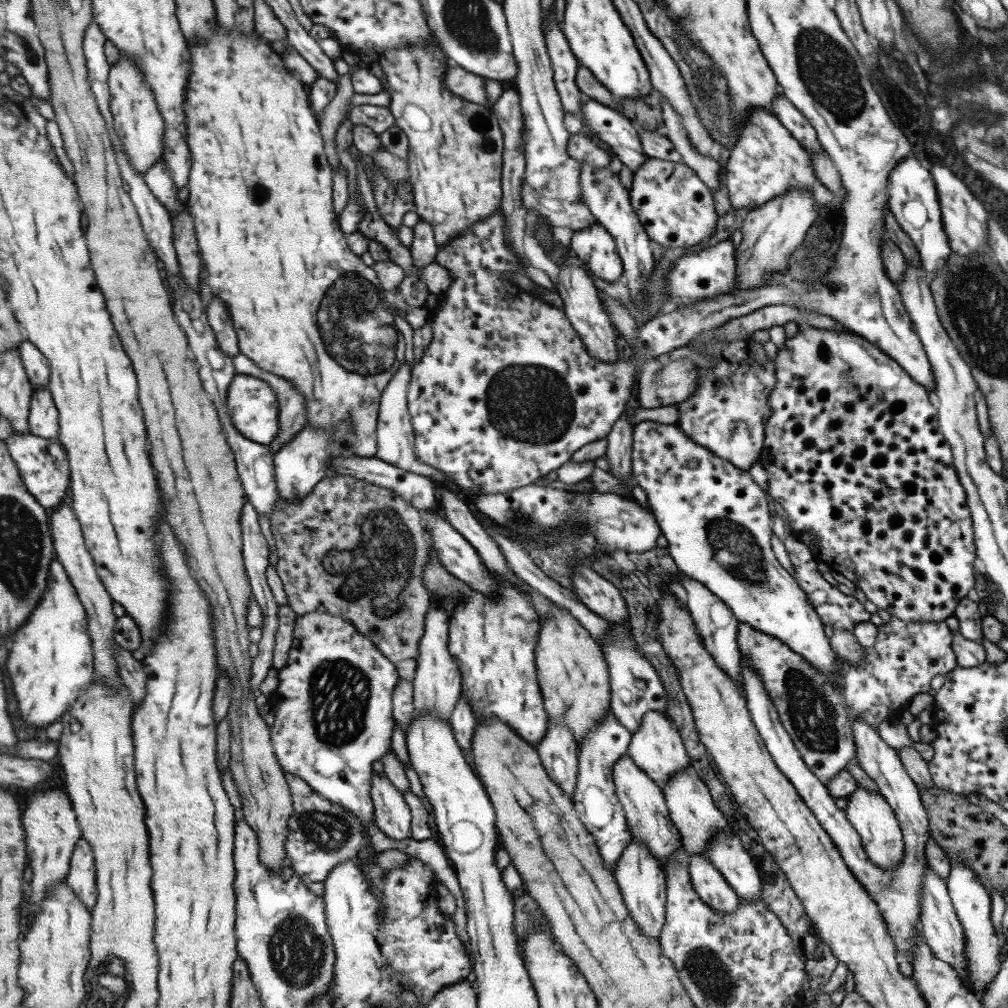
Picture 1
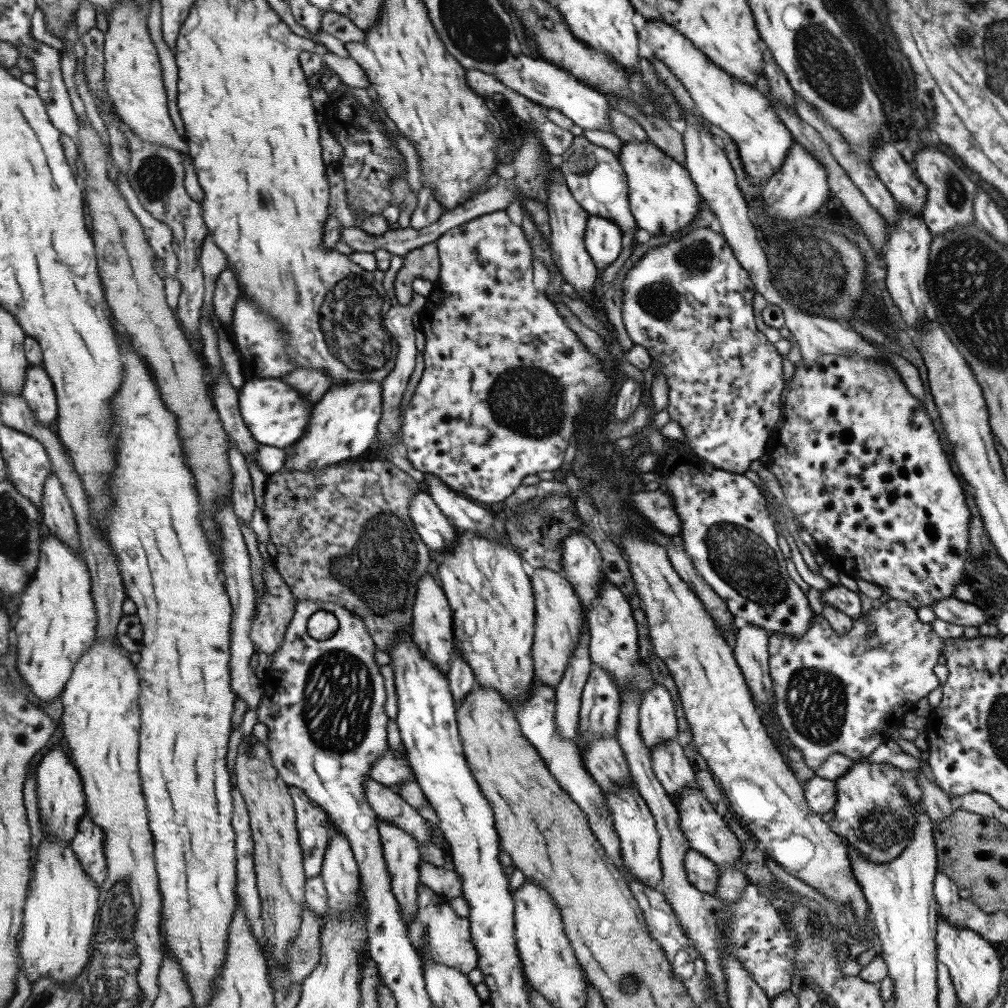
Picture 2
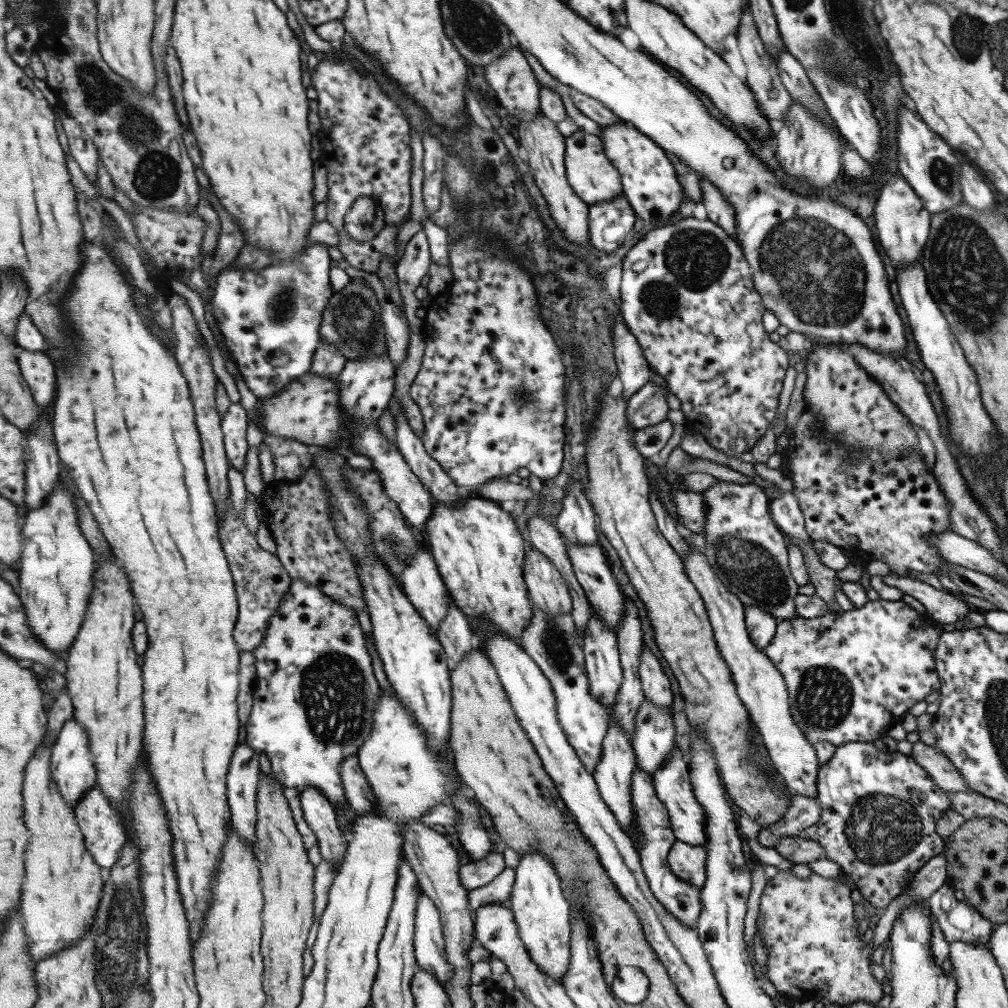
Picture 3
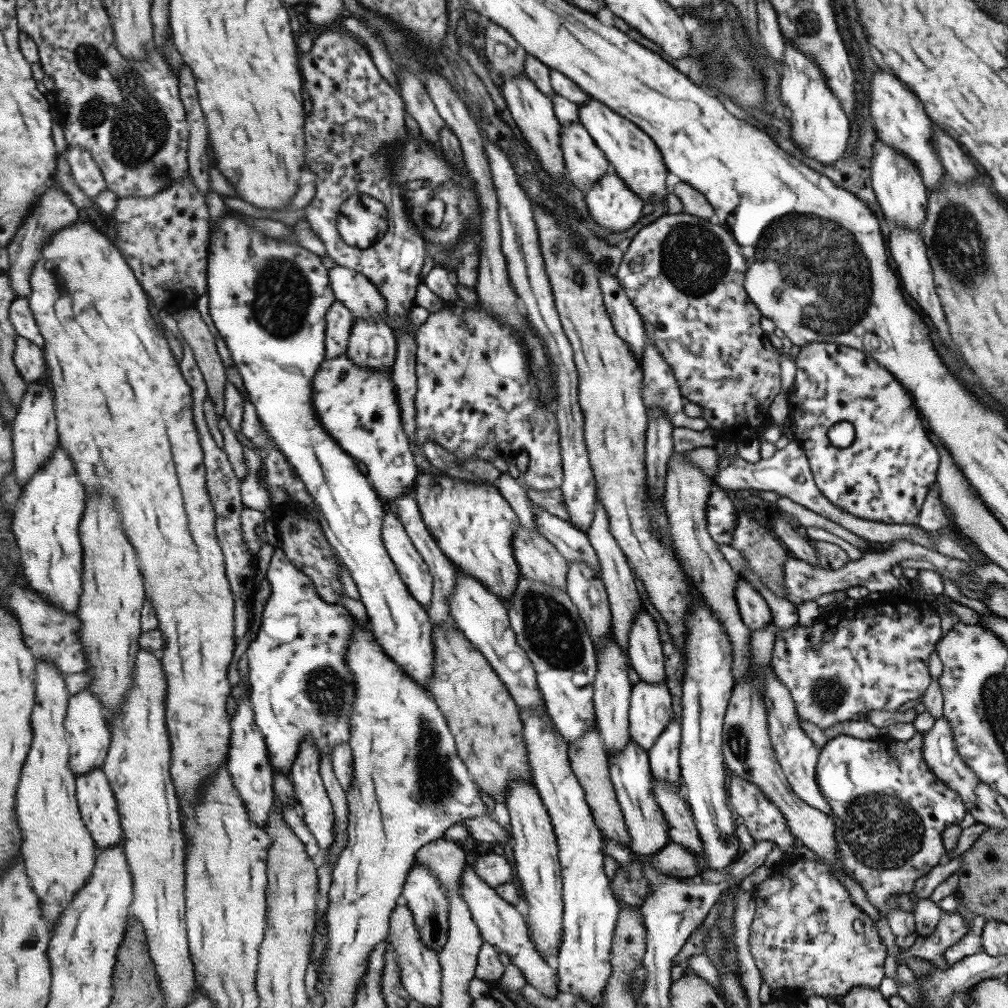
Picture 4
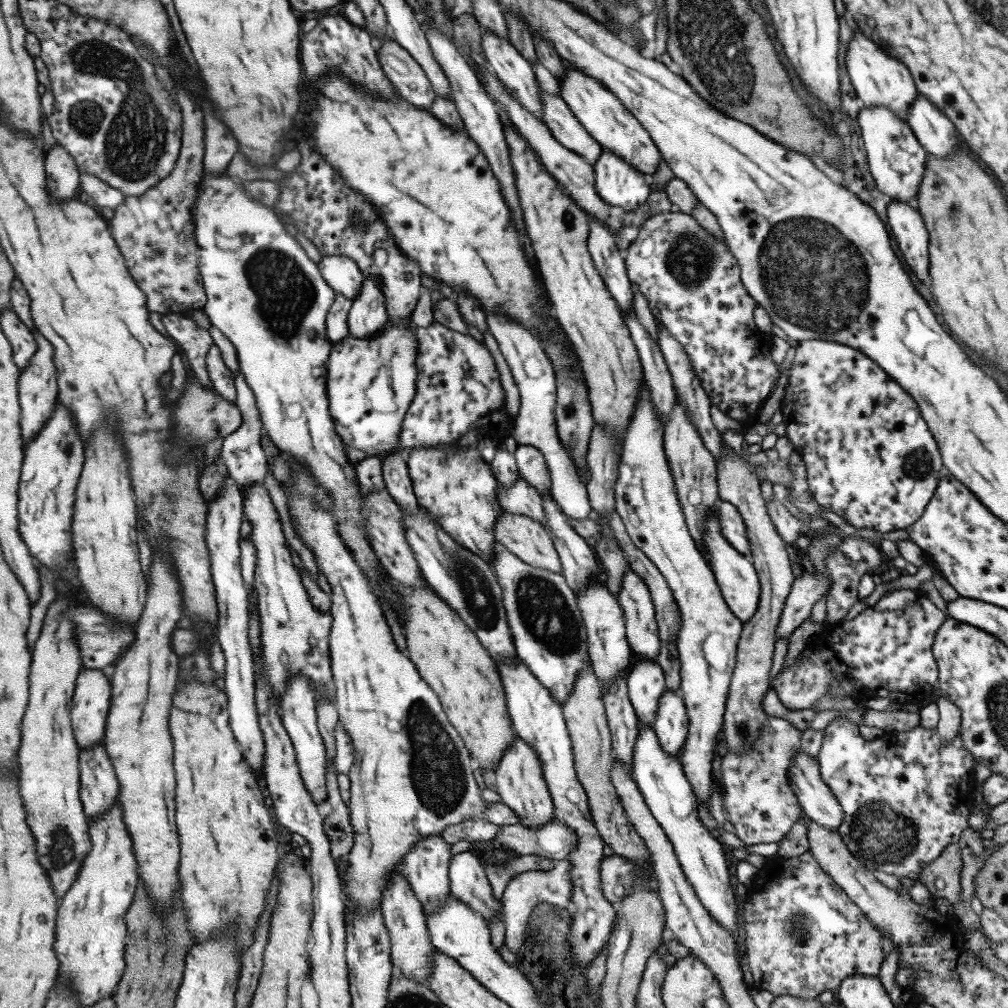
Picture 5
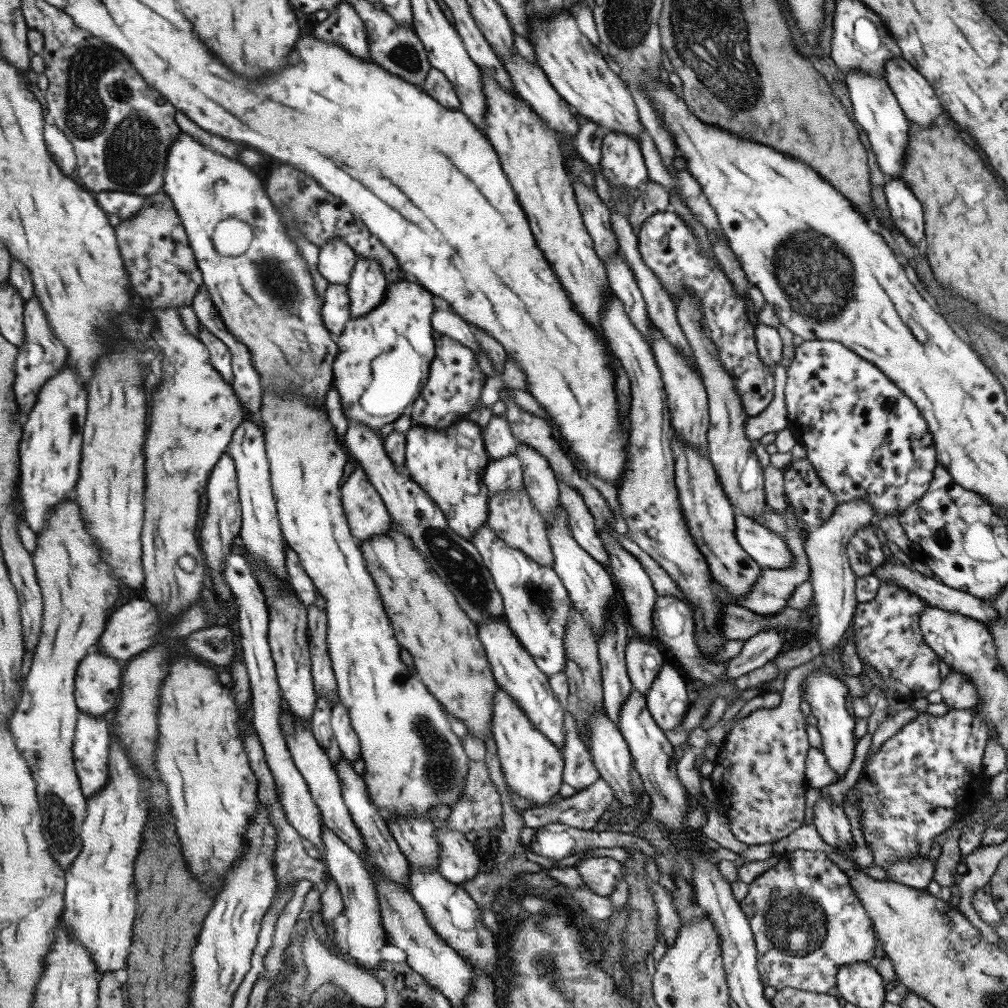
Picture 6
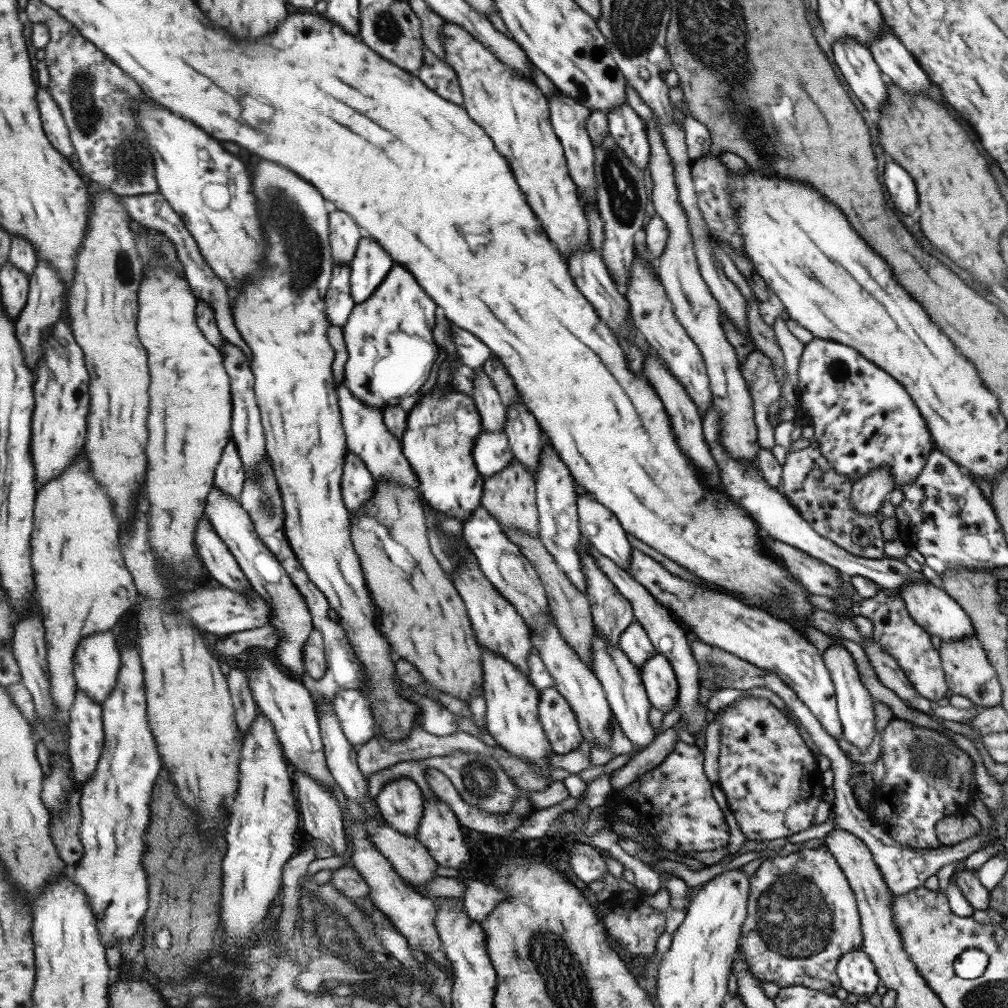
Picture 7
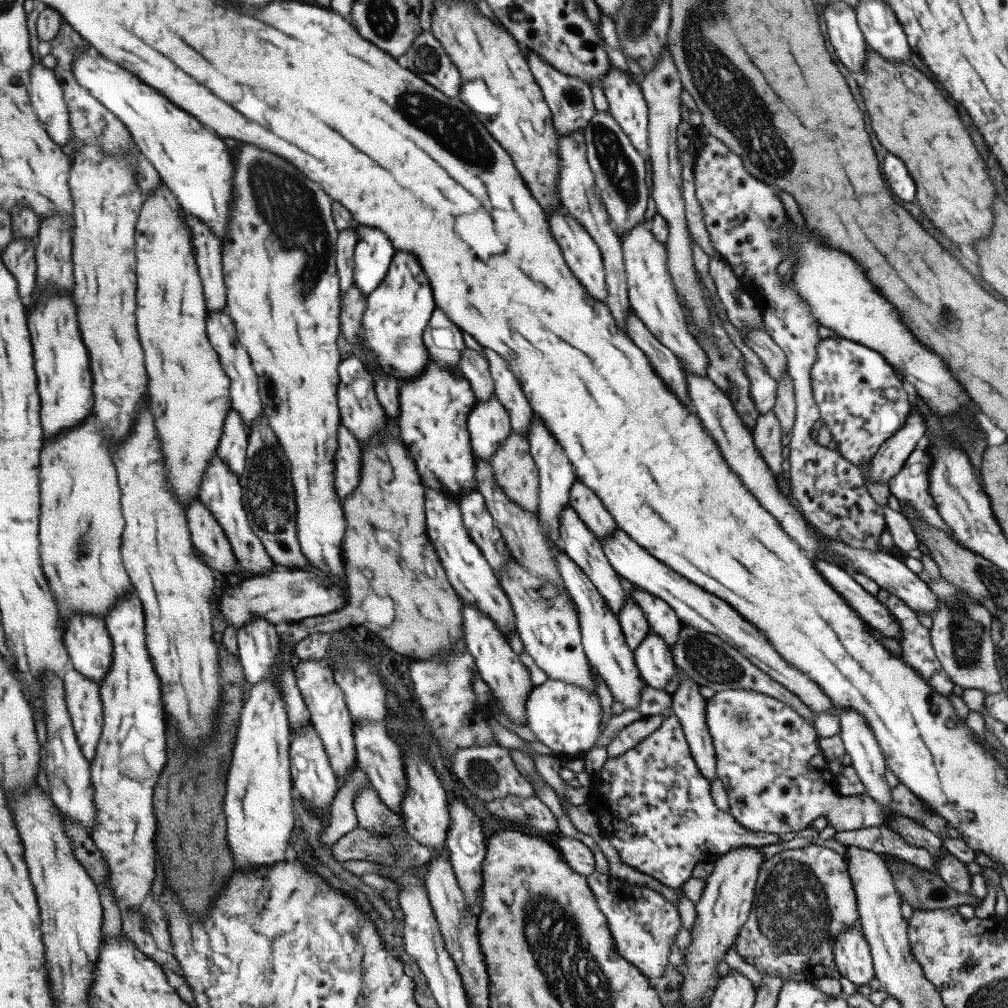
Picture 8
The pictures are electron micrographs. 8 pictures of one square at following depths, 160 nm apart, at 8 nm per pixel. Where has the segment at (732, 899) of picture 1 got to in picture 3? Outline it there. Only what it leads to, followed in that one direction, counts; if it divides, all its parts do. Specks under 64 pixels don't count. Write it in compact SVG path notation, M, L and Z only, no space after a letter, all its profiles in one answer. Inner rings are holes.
M676 840L668 850L667 864L672 873L687 884L701 888L705 882L706 850Z

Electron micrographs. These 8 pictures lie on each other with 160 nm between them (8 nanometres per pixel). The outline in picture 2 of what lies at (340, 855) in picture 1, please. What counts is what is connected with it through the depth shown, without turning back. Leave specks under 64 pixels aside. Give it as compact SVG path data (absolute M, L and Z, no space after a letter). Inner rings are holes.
M290 785L290 792L296 806L296 823L304 849L305 872L308 878L316 878L324 870L325 855L337 826L332 816L302 788Z

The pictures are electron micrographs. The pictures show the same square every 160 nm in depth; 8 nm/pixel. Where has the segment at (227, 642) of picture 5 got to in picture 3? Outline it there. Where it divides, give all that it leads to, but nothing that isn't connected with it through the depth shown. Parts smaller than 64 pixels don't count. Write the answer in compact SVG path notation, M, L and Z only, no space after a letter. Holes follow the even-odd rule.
M247 743L239 744L228 772L228 799L232 827L248 844L258 839L258 788L262 779L259 752Z

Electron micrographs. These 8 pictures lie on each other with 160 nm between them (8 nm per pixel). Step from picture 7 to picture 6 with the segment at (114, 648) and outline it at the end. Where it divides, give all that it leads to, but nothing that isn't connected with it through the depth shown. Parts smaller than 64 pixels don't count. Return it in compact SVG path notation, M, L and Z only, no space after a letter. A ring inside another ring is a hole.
M94 648L77 670L76 701L83 712L103 716L115 708L125 663Z

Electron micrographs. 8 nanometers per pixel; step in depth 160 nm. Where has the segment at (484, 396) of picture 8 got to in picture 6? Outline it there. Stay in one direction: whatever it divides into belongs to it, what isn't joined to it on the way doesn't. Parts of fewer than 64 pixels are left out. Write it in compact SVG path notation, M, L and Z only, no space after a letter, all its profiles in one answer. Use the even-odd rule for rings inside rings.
M491 417L488 420L482 429L482 439L488 458L505 458L516 451L517 442L503 417Z

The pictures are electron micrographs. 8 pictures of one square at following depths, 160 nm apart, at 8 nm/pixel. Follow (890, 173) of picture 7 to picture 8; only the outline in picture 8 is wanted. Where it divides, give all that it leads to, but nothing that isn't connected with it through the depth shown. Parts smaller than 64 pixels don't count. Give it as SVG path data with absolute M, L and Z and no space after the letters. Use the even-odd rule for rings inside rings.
M887 154L881 162L881 174L887 182L887 186L891 188L891 192L901 198L903 202L911 202L915 196L915 184L911 180L911 176L907 174L905 166L901 160L897 160L895 156Z

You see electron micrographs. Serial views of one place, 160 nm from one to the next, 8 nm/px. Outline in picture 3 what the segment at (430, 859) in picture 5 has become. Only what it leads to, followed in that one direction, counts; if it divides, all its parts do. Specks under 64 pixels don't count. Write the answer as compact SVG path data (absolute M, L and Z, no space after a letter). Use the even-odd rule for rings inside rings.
M422 890L417 897L413 930L416 966L433 976L442 987L446 986L445 982L452 976L453 965L446 957L438 910Z

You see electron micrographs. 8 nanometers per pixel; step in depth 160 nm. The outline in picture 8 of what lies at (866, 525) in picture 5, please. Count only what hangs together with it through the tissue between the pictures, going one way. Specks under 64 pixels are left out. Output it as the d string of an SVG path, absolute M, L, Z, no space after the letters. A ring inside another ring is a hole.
M837 336L821 339L816 346L810 376L810 394L819 409L819 418L830 432L831 446L841 458L854 465L868 462L878 447L902 427L912 409L907 392L903 389L903 381L897 378L885 359L878 352L855 344L851 340Z

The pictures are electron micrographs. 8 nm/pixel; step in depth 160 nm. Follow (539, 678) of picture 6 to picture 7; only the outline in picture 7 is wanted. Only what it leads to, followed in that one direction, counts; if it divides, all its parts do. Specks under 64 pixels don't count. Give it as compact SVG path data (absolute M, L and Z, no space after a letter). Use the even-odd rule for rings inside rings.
M432 508L434 515L440 518L440 522L436 524L435 528L441 533L447 533L449 538L449 546L453 548L455 554L459 556L457 559L457 567L455 567L452 583L455 585L456 592L460 594L461 600L467 608L468 619L471 621L472 631L474 637L480 646L484 646L493 654L500 656L507 663L511 663L517 671L523 675L529 675L529 668L527 668L527 656L532 650L530 643L530 630L525 626L523 619L516 613L513 605L509 605L497 591L494 586L483 576L479 571L477 560L475 556L467 547L467 543L463 541L463 531L461 520L457 520L452 516L444 516L441 512Z

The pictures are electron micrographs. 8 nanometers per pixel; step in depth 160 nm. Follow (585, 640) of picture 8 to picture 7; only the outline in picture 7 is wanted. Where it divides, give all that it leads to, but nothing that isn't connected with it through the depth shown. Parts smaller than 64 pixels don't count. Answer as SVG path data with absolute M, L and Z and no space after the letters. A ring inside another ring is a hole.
M594 628L592 636L592 658L591 671L602 686L605 698L607 699L612 718L623 734L635 746L646 747L654 739L654 729L647 721L650 702L646 697L644 686L641 684L639 670L627 661L627 657L621 652L617 644L611 644L602 639L598 630Z

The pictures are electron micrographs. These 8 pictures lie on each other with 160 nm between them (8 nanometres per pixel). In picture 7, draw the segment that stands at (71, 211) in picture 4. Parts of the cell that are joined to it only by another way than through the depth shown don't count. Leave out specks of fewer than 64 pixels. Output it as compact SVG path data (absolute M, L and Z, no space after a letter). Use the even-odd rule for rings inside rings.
M49 85L45 87L41 86L38 98L41 106L41 120L43 120L48 139L52 141L53 146L61 154L67 157L76 154L76 148L71 140L70 130L63 111L57 106L57 101L53 98Z

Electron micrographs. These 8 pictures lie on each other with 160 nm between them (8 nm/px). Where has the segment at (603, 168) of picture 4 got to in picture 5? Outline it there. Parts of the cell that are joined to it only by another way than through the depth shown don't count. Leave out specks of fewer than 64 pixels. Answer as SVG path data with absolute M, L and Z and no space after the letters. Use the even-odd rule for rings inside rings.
M537 86L541 101L541 122L563 147L584 158L591 167L603 148L585 132L560 96L547 95Z

